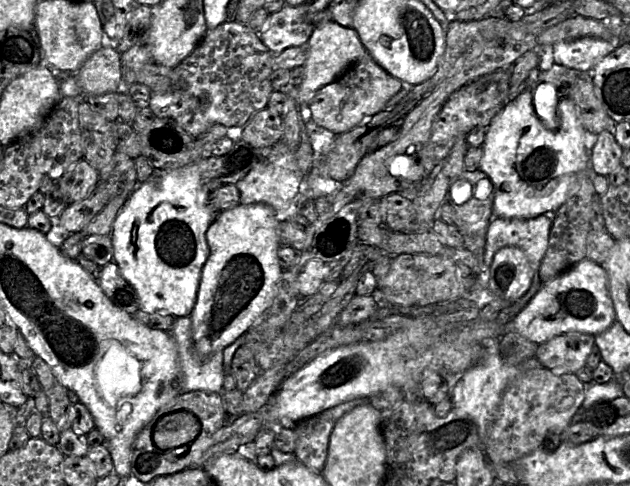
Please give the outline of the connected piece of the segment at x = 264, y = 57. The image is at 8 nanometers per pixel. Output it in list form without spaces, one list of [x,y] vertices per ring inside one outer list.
[[[235,20],[226,21],[208,30],[193,52],[173,68],[184,80],[184,87],[174,92],[152,91],[148,107],[158,118],[174,120],[193,138],[202,136],[216,124],[243,128],[257,112],[267,106],[274,91],[271,85],[272,55],[274,54],[262,43],[259,34],[254,33],[246,24]]]

